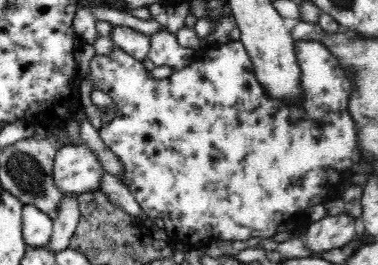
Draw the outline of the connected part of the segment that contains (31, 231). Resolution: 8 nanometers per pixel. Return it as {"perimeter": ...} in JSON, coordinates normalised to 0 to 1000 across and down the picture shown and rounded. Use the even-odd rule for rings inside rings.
{"perimeter":[[[61,770],[56,819],[58,883],[69,928],[119,932],[140,879],[140,830],[122,804],[101,792],[90,770]]]}

